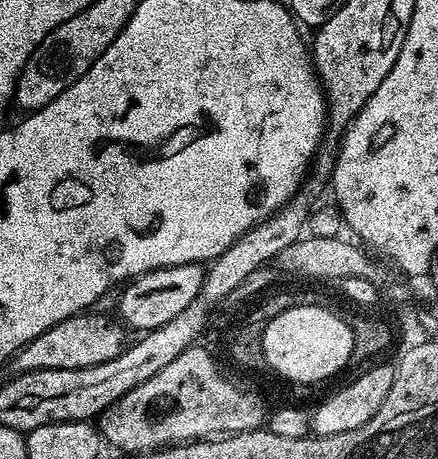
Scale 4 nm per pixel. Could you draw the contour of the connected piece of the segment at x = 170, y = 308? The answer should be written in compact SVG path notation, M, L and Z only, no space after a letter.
M190 262L180 266L166 266L160 270L152 270L150 274L139 275L126 283L127 291L119 298L118 317L128 327L131 325L133 329L139 330L138 332L161 328L180 315L183 309L187 309L190 302L198 296L202 290L204 273L204 267L200 263Z

